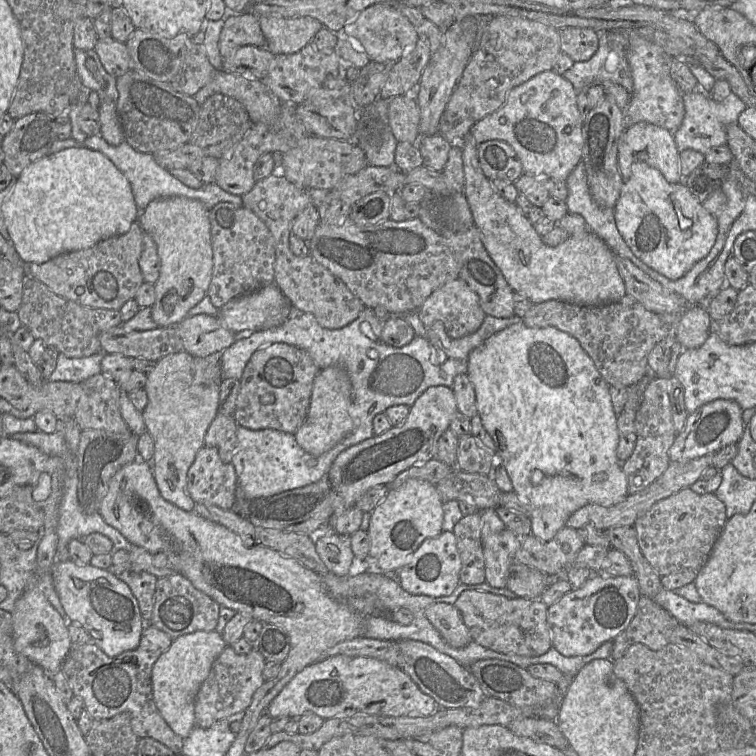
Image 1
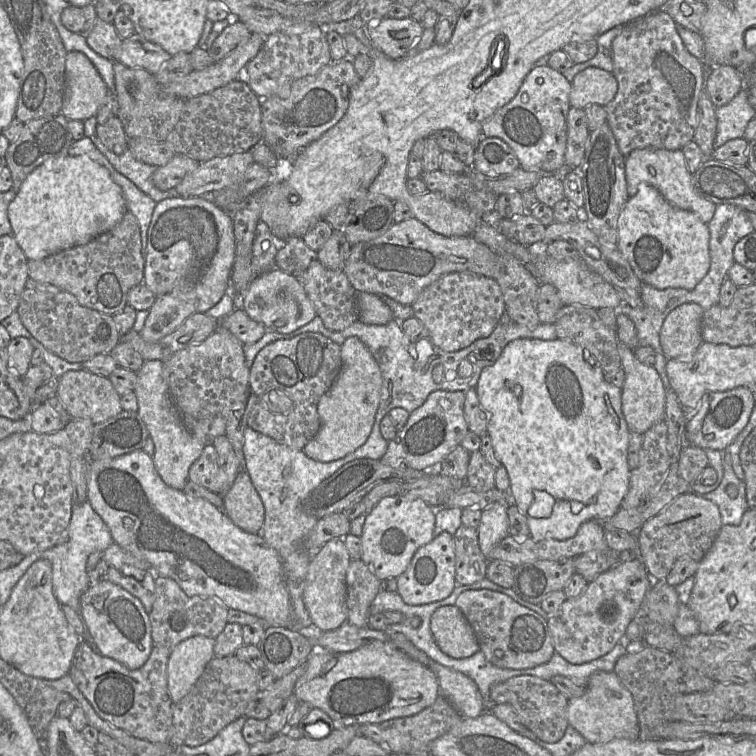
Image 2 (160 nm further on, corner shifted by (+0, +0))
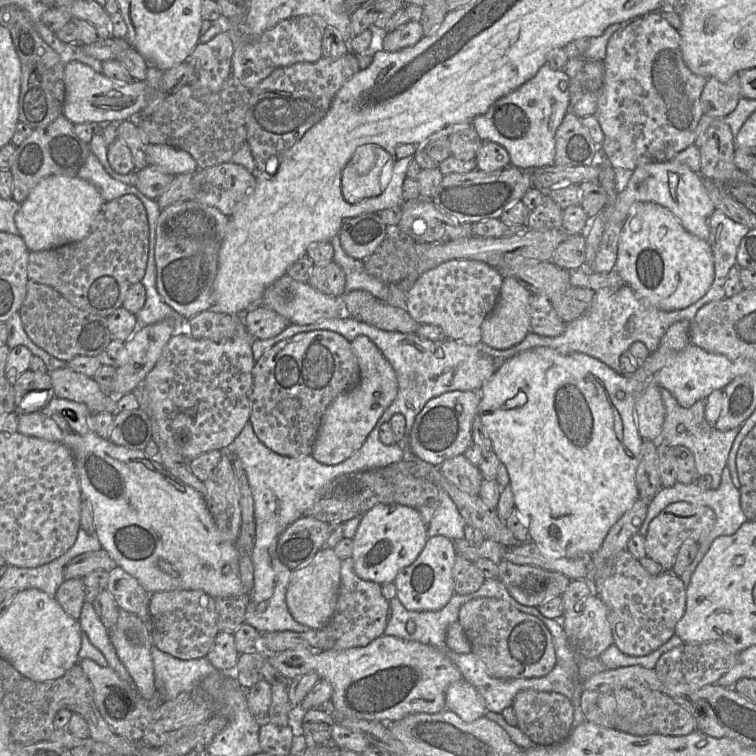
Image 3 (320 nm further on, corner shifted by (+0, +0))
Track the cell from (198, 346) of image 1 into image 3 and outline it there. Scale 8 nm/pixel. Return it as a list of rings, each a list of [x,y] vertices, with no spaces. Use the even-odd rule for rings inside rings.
[[[262,305],[245,312],[242,319],[248,334],[261,340],[277,336],[290,324],[283,316]]]

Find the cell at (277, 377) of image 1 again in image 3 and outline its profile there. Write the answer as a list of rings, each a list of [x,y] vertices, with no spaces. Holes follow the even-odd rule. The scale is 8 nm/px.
[[[314,330],[294,335],[288,339],[283,339],[270,349],[268,349],[260,359],[255,363],[252,369],[253,390],[251,394],[251,412],[248,422],[253,426],[253,430],[257,438],[270,450],[286,457],[302,457],[311,455],[313,445],[315,443],[322,416],[333,400],[342,393],[353,390],[360,382],[360,368],[357,358],[352,350],[351,342],[344,338],[341,334],[330,330]],[[286,398],[297,398],[300,406],[297,409],[284,409],[280,406],[280,402]]]

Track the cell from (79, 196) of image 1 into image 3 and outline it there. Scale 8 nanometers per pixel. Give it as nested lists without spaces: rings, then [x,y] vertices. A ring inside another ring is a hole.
[[[52,175],[35,186],[21,204],[14,220],[28,250],[37,252],[84,239],[103,205],[104,200],[92,183],[78,176]]]

